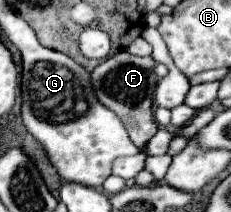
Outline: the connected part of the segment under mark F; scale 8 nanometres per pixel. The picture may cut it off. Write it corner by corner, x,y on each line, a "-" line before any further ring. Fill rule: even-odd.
122,50
116,52
112,58
108,58
106,62
102,62
100,66
96,66
92,72
92,86
98,100
122,118
132,142
142,152
146,148
146,142
158,132
158,124
152,112
152,96
154,96
154,86
158,82
154,66
156,60
152,56
134,56

